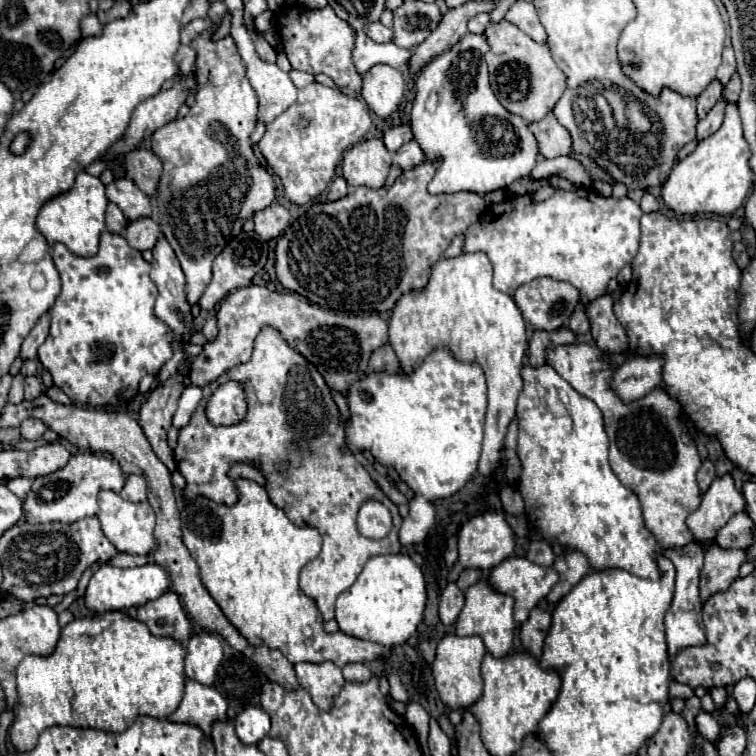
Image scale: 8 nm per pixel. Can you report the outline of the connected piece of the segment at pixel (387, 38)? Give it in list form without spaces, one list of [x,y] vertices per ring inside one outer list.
[[[374,22],[372,26],[368,26],[366,34],[368,34],[374,42],[380,42],[380,44],[392,42],[392,38],[394,38],[394,30],[392,30],[392,28],[386,28],[386,26],[380,24],[380,22]]]

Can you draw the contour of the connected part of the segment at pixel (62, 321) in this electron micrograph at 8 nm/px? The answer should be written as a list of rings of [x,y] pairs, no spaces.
[[[104,232],[102,238],[100,238],[100,250],[96,256],[92,258],[80,258],[76,254],[72,254],[64,244],[54,244],[52,246],[52,260],[60,272],[60,278],[62,278],[62,292],[60,292],[60,298],[56,300],[54,308],[50,310],[50,326],[52,326],[52,332],[48,334],[46,342],[38,348],[38,358],[42,362],[42,366],[52,374],[52,380],[54,380],[54,386],[58,386],[70,400],[74,400],[76,404],[88,404],[88,406],[120,406],[128,400],[132,400],[138,392],[138,382],[142,376],[146,374],[156,374],[160,370],[160,366],[172,356],[172,332],[168,330],[168,326],[164,326],[164,322],[160,322],[154,314],[154,302],[156,302],[156,286],[154,282],[150,280],[150,264],[142,258],[142,254],[138,250],[134,250],[132,246],[128,246],[128,242],[120,236],[120,234],[110,234],[110,232]]]

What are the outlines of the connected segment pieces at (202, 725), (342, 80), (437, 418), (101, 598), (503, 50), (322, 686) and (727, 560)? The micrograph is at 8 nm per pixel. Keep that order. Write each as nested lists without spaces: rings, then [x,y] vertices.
[[[186,680],[184,698],[180,706],[168,716],[170,722],[184,722],[200,728],[204,738],[210,740],[210,730],[216,722],[226,720],[226,700],[218,694],[216,688],[202,686],[200,682]]]
[[[302,6],[284,8],[276,16],[276,28],[280,36],[280,46],[284,48],[290,64],[294,70],[318,74],[328,74],[338,90],[342,90],[348,96],[358,96],[362,88],[362,78],[354,68],[352,62],[352,46],[354,46],[354,34],[348,22],[336,18],[334,10],[330,6],[324,6],[320,10],[310,10]]]
[[[444,348],[434,350],[412,374],[382,372],[368,374],[364,380],[354,382],[348,396],[348,406],[352,412],[350,422],[346,422],[348,450],[368,450],[382,466],[394,468],[400,480],[414,490],[415,496],[409,502],[409,514],[403,518],[400,527],[400,542],[402,546],[422,542],[434,526],[434,502],[456,494],[476,476],[486,414],[486,380],[482,368],[476,364],[456,362],[456,358],[452,358],[452,354]]]
[[[150,562],[146,566],[136,566],[136,568],[116,568],[110,564],[102,564],[90,578],[86,592],[84,592],[84,604],[88,610],[96,614],[112,612],[112,610],[128,610],[132,606],[142,606],[148,600],[156,600],[162,596],[170,586],[168,574],[162,566]]]
[[[508,20],[490,24],[486,28],[486,34],[488,34],[488,44],[490,44],[486,62],[490,70],[490,84],[496,98],[508,112],[522,116],[526,122],[542,120],[560,100],[560,94],[564,92],[564,86],[566,86],[564,72],[556,66],[550,54],[550,48],[532,42],[528,34],[518,30]]]
[[[302,662],[296,664],[294,670],[300,686],[312,696],[312,702],[320,710],[330,710],[346,682],[342,670],[334,662],[322,662],[322,664]]]
[[[718,544],[708,546],[704,556],[704,568],[700,574],[700,598],[706,600],[712,594],[726,590],[732,578],[738,576],[740,564],[746,560],[746,552],[738,548],[722,548]]]

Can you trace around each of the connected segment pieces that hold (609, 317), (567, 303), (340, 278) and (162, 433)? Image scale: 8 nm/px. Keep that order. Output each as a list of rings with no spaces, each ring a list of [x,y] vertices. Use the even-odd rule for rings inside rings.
[[[606,292],[604,296],[592,300],[586,306],[586,314],[590,318],[590,332],[594,342],[598,344],[600,350],[606,350],[610,354],[620,354],[626,350],[626,330],[620,326],[620,322],[614,316],[614,300]],[[598,316],[598,318],[596,318]]]
[[[536,278],[516,290],[514,302],[522,312],[528,332],[554,332],[568,324],[570,316],[580,304],[580,292],[574,288],[574,296],[570,296],[566,282],[554,278]]]
[[[440,158],[434,160],[434,162],[422,162],[418,164],[416,168],[412,170],[404,170],[396,182],[386,188],[378,188],[378,190],[372,190],[372,188],[366,188],[366,186],[358,186],[354,188],[348,196],[336,200],[336,202],[316,202],[308,214],[300,216],[290,228],[288,232],[284,232],[280,238],[278,238],[278,244],[276,244],[276,276],[278,276],[278,282],[286,288],[286,290],[292,290],[292,292],[298,292],[300,296],[308,298],[310,302],[322,306],[322,308],[328,308],[328,310],[336,310],[336,312],[352,312],[352,314],[368,314],[368,312],[388,312],[396,306],[396,302],[400,300],[400,296],[412,292],[412,290],[420,290],[428,284],[430,280],[430,270],[432,266],[442,258],[442,252],[448,248],[448,244],[452,242],[454,236],[462,234],[472,222],[476,222],[476,218],[480,218],[480,214],[486,210],[486,202],[484,202],[484,194],[476,194],[476,192],[454,192],[454,194],[430,194],[426,190],[426,186],[430,184],[430,180],[434,178],[436,174],[436,168],[440,166]]]
[[[180,376],[160,384],[150,392],[150,398],[140,408],[140,418],[138,418],[154,454],[168,466],[170,472],[176,470],[176,462],[174,462],[172,448],[166,442],[166,434],[172,426],[172,416],[178,408],[178,398],[182,390],[184,390],[184,384]]]

